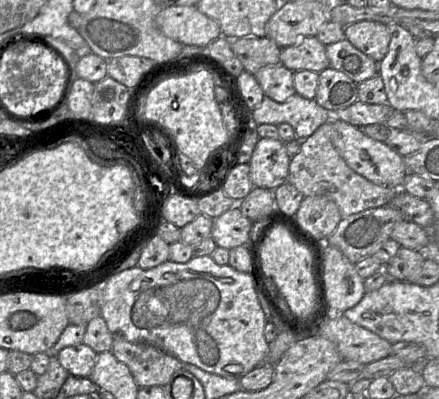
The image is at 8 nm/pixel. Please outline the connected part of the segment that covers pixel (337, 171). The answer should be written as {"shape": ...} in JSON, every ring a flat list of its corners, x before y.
{"shape":[[328,121,322,124,310,137,301,141,300,151,290,159,288,181,305,197,322,195,333,200,343,218,370,208,388,205,397,190,386,185,377,185,352,170,333,145,333,125]]}

